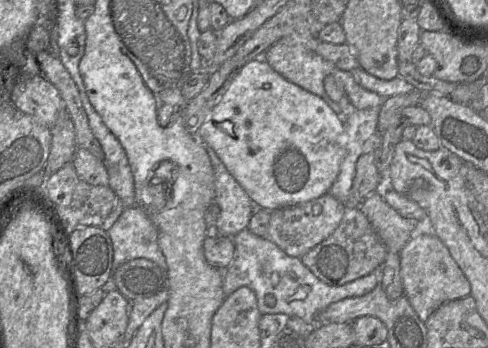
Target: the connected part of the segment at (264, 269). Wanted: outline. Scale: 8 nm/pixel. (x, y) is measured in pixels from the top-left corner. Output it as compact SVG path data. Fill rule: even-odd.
M248 228L232 236L235 252L231 262L224 269L219 269L222 287L226 297L240 287L250 288L256 295L258 309L262 315L297 316L307 324L316 324L316 315L329 305L340 300L363 296L377 285L374 273L358 278L342 286L327 285L318 279L298 257L291 257L275 243L265 237L252 233ZM278 273L279 283L273 286L271 274Z

